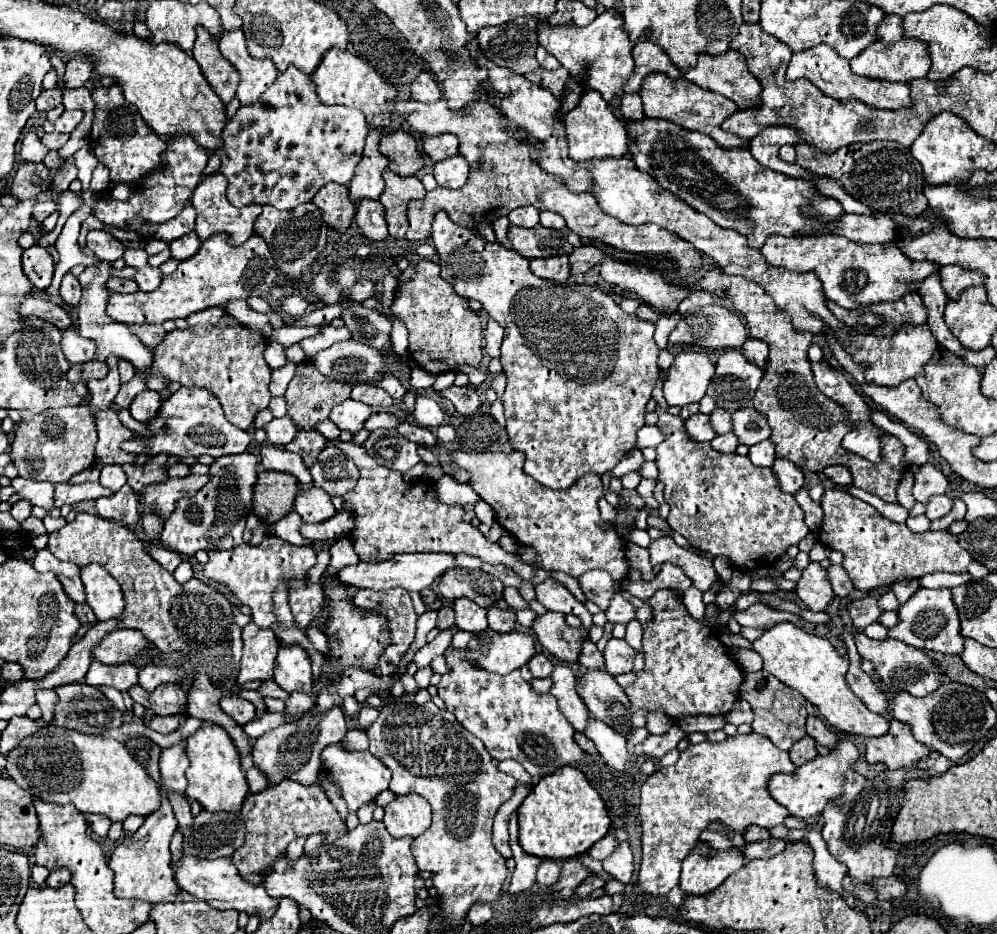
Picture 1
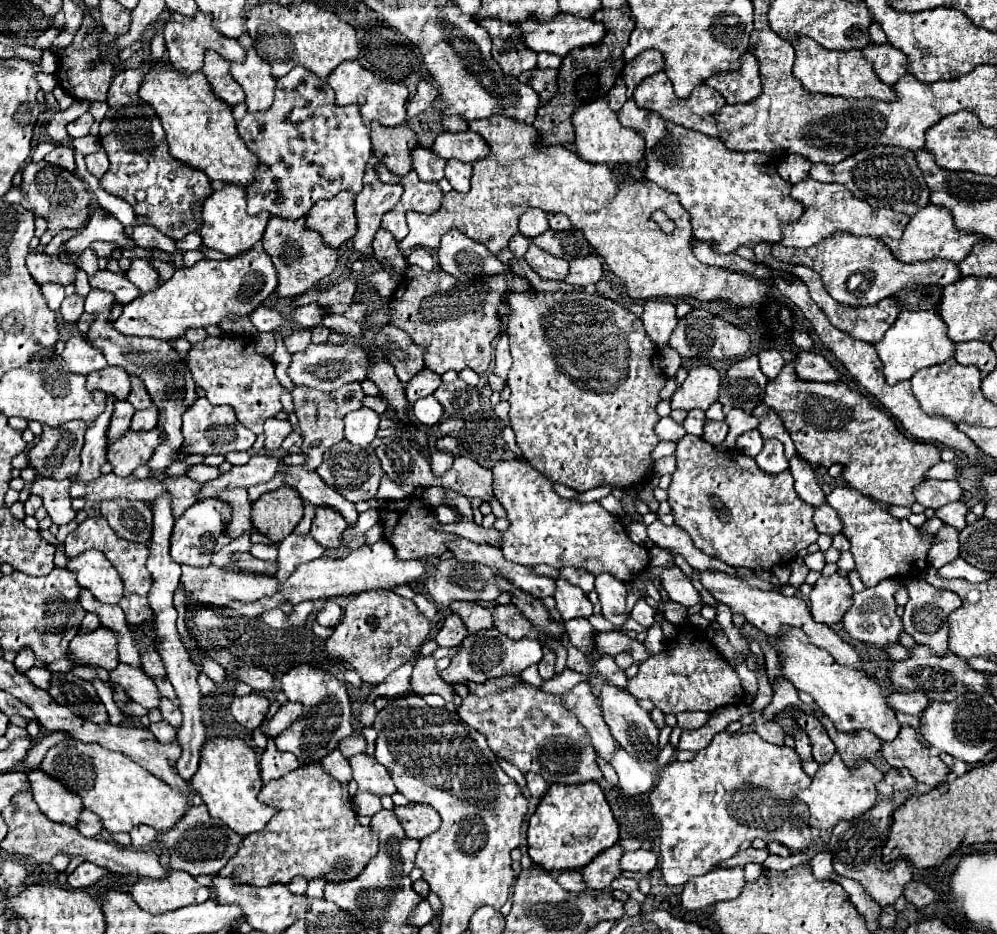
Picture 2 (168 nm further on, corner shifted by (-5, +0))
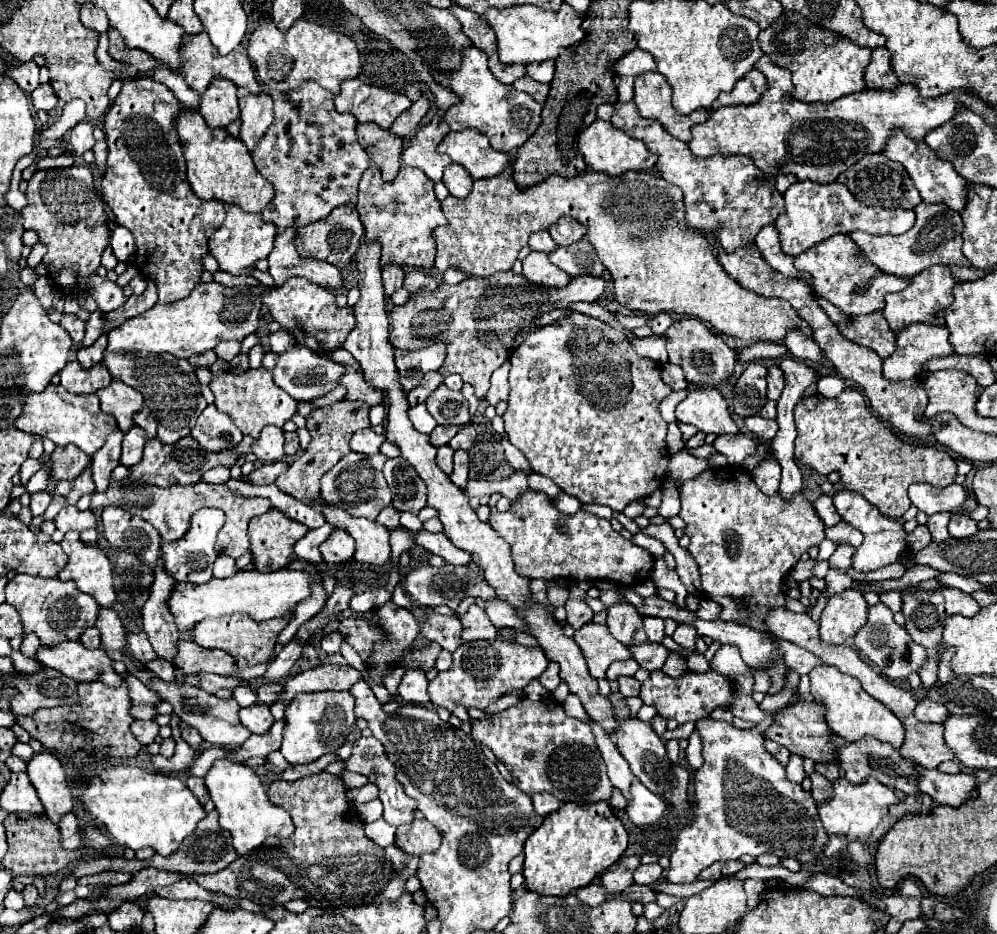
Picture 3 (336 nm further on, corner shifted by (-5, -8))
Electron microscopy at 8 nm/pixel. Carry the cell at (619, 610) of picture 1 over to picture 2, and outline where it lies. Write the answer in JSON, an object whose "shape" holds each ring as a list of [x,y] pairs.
{"shape":[[[639,599],[639,601],[635,603],[633,611],[631,611],[631,617],[633,617],[637,623],[641,623],[643,627],[651,627],[651,625],[653,625],[653,615],[655,615],[655,609],[649,607],[649,605],[645,603],[645,599]]]}

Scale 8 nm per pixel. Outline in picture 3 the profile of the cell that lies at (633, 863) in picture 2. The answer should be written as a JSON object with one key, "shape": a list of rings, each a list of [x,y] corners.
{"shape":[[[653,863],[653,865],[639,865],[639,869],[635,871],[635,883],[639,885],[651,885],[651,883],[657,883],[661,879],[661,873],[663,873],[663,867],[659,863]]]}

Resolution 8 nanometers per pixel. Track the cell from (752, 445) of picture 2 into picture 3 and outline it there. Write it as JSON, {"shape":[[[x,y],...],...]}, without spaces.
{"shape":[[[693,389],[689,391],[687,399],[683,399],[675,409],[679,423],[695,425],[703,433],[739,433],[737,423],[733,421],[725,399],[717,389]]]}

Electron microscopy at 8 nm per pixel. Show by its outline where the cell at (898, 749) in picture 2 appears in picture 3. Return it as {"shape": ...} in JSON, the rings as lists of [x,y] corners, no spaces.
{"shape":[[[919,767],[919,789],[927,793],[937,805],[961,807],[967,799],[977,797],[979,781],[973,775],[957,773],[947,775],[937,769]]]}

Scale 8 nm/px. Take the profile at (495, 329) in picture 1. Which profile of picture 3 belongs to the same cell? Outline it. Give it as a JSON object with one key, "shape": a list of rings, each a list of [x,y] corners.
{"shape":[[[505,363],[491,375],[491,387],[489,387],[487,397],[485,397],[489,405],[497,405],[499,401],[505,401],[509,397],[509,383],[507,383],[509,369],[511,369],[511,365]]]}

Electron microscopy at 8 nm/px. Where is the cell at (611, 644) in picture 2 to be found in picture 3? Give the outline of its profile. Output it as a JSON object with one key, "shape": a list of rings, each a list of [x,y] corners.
{"shape":[[[641,643],[641,645],[635,645],[635,647],[629,647],[631,653],[633,653],[633,659],[647,671],[655,671],[655,669],[661,669],[663,663],[667,661],[669,657],[669,649],[665,649],[661,643]]]}

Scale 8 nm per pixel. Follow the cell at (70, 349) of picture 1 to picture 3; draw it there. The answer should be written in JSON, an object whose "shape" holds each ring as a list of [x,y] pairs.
{"shape":[[[77,361],[67,363],[61,371],[61,385],[73,393],[73,395],[87,395],[87,393],[97,393],[99,389],[107,387],[111,383],[111,375],[103,363],[91,367],[91,369],[81,369]]]}

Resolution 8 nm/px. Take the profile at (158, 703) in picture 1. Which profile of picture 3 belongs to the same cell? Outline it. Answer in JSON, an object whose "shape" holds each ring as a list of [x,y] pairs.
{"shape":[[[181,723],[181,733],[183,733],[183,739],[185,739],[193,749],[199,749],[199,747],[201,747],[203,739],[201,739],[201,735],[199,735],[197,729],[193,729],[193,727]]]}

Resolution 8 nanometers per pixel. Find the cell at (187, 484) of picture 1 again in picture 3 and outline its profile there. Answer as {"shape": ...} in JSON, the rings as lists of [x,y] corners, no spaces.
{"shape":[[[275,461],[275,463],[265,463],[265,465],[259,465],[249,477],[251,477],[251,483],[255,485],[269,485],[273,483],[279,473],[283,473],[285,469],[289,467],[287,461]]]}

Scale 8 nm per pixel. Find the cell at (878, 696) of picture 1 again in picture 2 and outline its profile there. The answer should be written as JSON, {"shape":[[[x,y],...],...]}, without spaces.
{"shape":[[[893,691],[887,695],[887,705],[893,711],[907,713],[907,715],[919,715],[927,705],[929,699],[925,693],[907,693],[907,691]]]}

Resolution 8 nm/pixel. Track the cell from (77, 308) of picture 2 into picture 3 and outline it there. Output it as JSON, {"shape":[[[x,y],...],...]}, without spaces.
{"shape":[[[63,315],[61,317],[61,327],[71,335],[73,343],[81,343],[83,335],[85,335],[85,323],[81,319],[77,319],[75,315]]]}

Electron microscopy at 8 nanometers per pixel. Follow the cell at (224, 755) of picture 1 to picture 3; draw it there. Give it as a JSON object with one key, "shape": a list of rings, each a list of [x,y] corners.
{"shape":[[[217,759],[209,769],[209,773],[205,775],[205,785],[219,811],[219,825],[231,831],[233,847],[239,855],[251,853],[253,849],[263,845],[267,837],[273,837],[273,835],[291,837],[291,833],[295,831],[291,817],[281,807],[269,801],[267,787],[261,783],[261,779],[255,775],[251,767],[235,765],[227,759]]]}

